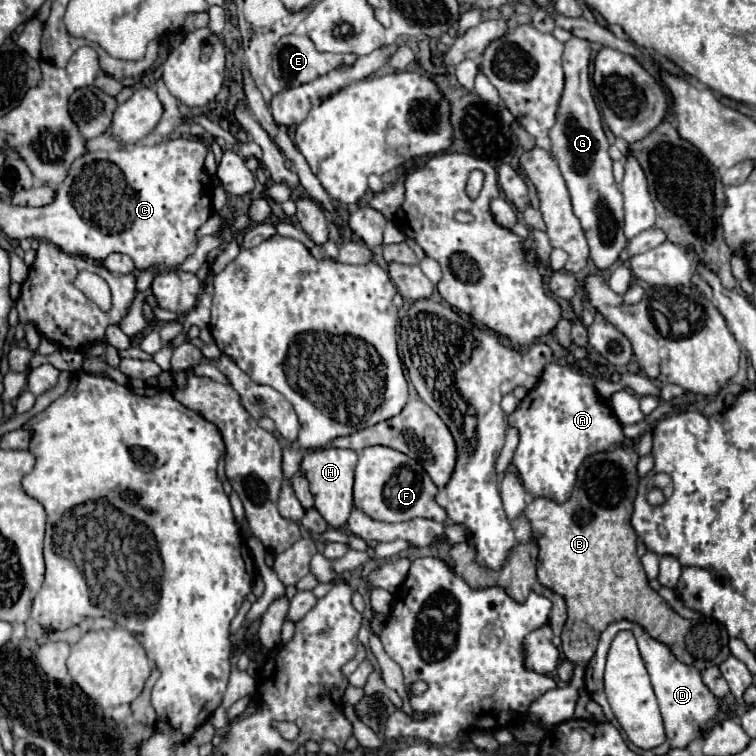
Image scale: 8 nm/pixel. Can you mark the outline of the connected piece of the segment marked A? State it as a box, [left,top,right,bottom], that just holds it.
[507,362,633,504]

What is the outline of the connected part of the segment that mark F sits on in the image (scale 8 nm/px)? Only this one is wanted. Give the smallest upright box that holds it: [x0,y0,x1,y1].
[353,446,445,522]

